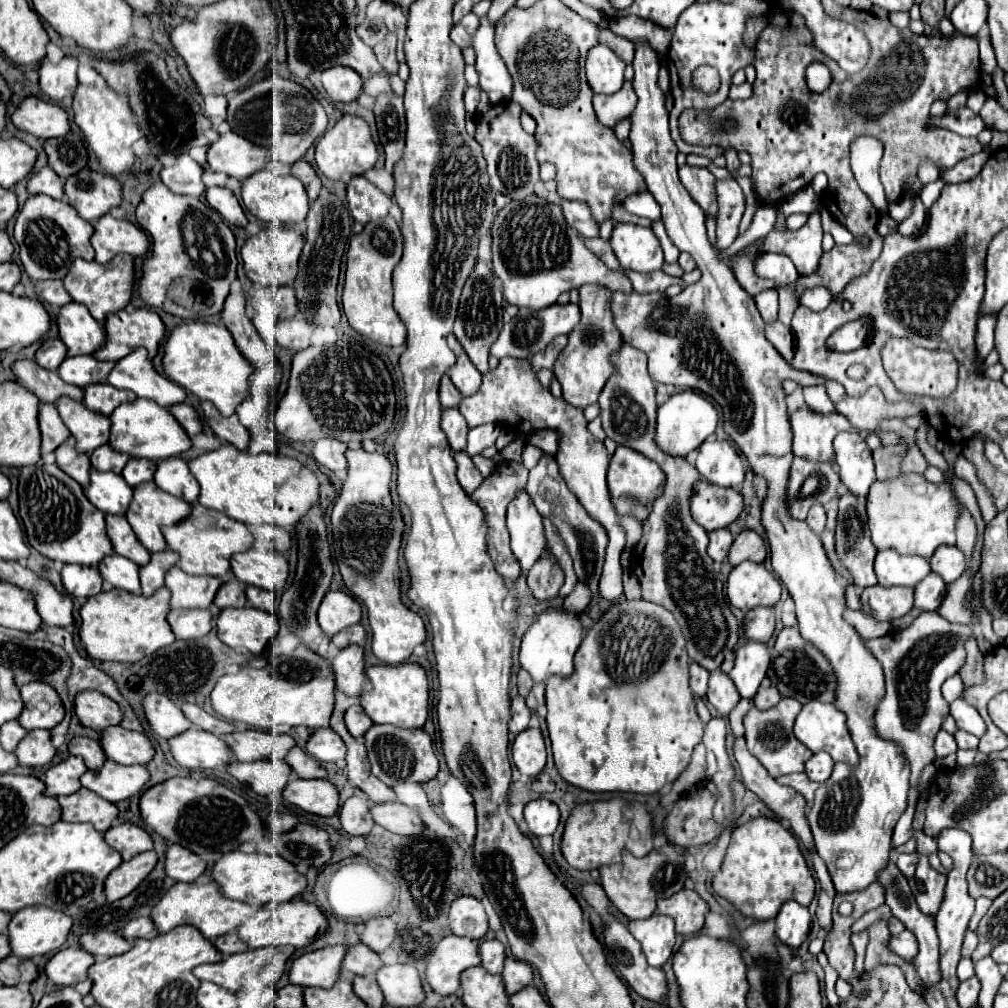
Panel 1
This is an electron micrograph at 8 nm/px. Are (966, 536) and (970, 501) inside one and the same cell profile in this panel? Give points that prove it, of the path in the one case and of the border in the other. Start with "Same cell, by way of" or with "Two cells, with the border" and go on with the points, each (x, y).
Two cells, with the border (964, 508), (970, 511), (971, 515), (973, 516), (973, 519), (975, 520), (977, 526), (977, 536)

